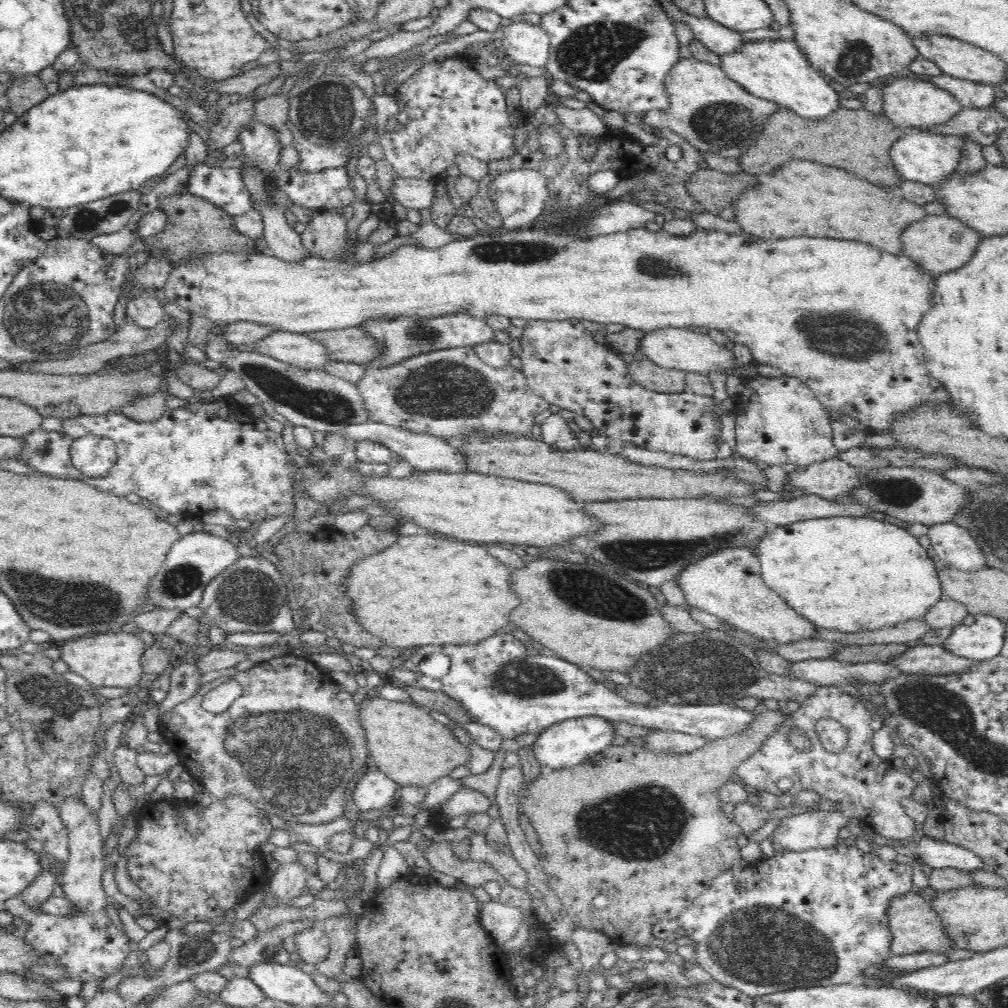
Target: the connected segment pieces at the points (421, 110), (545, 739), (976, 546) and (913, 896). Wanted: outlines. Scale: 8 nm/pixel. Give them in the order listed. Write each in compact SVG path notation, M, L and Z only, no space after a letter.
M463 57L464 66L448 66L454 60L424 65L396 90L400 96L400 110L408 114L406 124L398 124L393 133L390 130L383 135L380 145L384 157L392 165L398 177L406 179L430 180L456 164L455 156L461 152L492 162L514 154L514 128L506 111L506 91L496 80L485 80L474 68L473 62Z
M596 715L560 721L538 733L532 750L543 769L563 769L577 766L602 750L608 749L608 746L612 747L616 740L616 728L612 721L614 720Z
M944 522L929 527L927 535L934 553L956 570L980 572L989 568L987 555L968 528Z
M912 891L900 898L894 898L890 908L888 908L888 915L890 915L890 918L888 918L890 931L894 935L892 953L895 956L919 953L934 953L948 956L952 954L953 950L956 950L954 939L946 934L946 925L944 925L940 913L930 906L930 902L924 900L920 894Z

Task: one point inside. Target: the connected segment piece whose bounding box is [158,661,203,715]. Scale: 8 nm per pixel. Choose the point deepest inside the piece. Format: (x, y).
(186, 677)

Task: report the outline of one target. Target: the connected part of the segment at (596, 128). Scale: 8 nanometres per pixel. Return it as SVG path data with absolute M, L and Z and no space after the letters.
M563 105L553 108L560 115L560 121L571 128L578 136L592 134L598 138L604 138L610 133L610 127L605 124L604 119L587 107L572 109Z

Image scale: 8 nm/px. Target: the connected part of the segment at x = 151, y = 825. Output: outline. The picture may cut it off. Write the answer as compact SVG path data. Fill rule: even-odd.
M228 796L224 800L213 800L210 806L206 808L190 808L188 810L188 817L178 816L178 811L172 808L172 804L168 804L165 800L159 798L151 798L147 803L141 808L140 816L136 820L139 829L136 834L134 842L129 846L122 849L117 847L120 856L127 858L127 873L130 875L132 881L134 881L144 892L148 893L156 901L158 907L166 909L174 915L178 915L188 922L192 921L211 921L213 918L218 918L218 916L223 916L230 910L234 908L236 904L244 901L251 893L254 893L257 889L263 888L268 884L269 872L266 868L266 862L264 861L264 854L260 851L259 847L262 842L269 842L272 832L274 832L274 826L270 823L268 817L264 816L252 803L245 800L243 796Z

